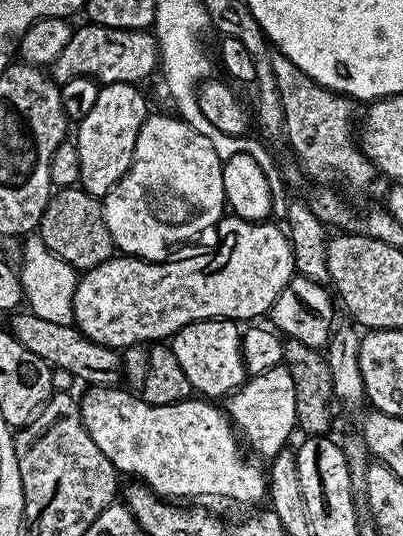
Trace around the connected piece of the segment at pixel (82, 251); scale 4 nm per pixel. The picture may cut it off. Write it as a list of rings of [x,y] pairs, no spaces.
[[[78,185],[59,188],[48,199],[46,213],[42,213],[38,228],[38,238],[55,255],[62,257],[62,261],[66,261],[80,273],[102,265],[114,255],[110,229],[106,229],[103,202],[93,195],[87,195]]]

